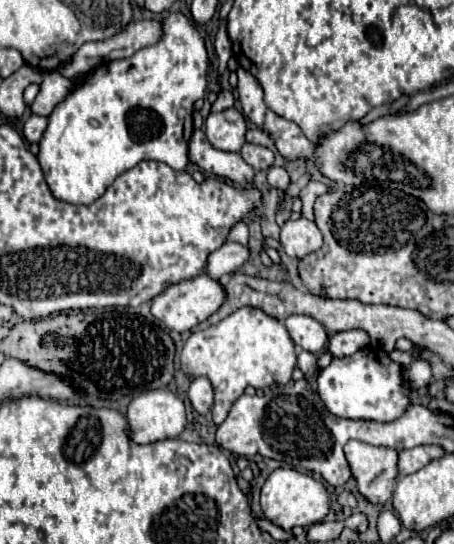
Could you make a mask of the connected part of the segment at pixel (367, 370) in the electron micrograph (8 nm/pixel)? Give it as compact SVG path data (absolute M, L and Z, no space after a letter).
M364 347L348 357L334 357L328 367L318 373L318 395L326 409L346 419L368 421L396 421L410 405L410 385L402 377L402 365L390 359L388 351L376 347Z

